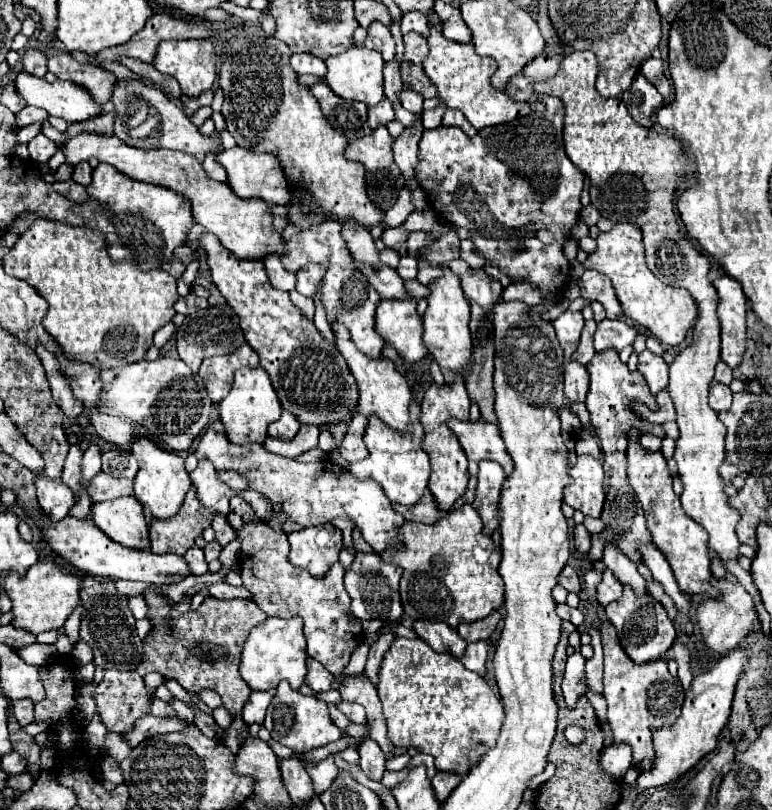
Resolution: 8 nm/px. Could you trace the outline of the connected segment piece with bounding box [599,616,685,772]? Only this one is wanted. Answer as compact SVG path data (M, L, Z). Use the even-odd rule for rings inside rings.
M603 616L599 626L603 652L605 652L605 672L603 672L603 684L605 684L605 700L609 704L607 720L613 730L615 742L625 742L633 748L633 764L645 772L653 766L653 742L651 734L659 726L673 724L681 714L681 704L685 698L685 690L681 688L681 682L673 678L667 670L665 660L651 660L645 664L635 664L625 650L619 644L615 626Z

